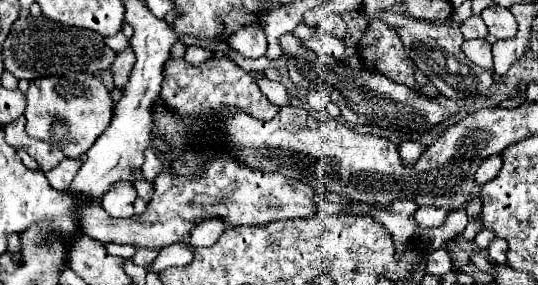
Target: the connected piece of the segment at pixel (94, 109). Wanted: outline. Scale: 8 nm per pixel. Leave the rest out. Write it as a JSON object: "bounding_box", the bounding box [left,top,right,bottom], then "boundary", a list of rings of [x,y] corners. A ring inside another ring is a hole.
{"bounding_box":[27,71,115,158],"boundary":[[[87,71],[51,75],[29,82],[27,90],[27,134],[53,146],[61,146],[61,152],[69,158],[81,158],[93,142],[105,132],[111,122],[115,102],[111,92],[101,80]],[[89,96],[89,98],[85,98]]]}

